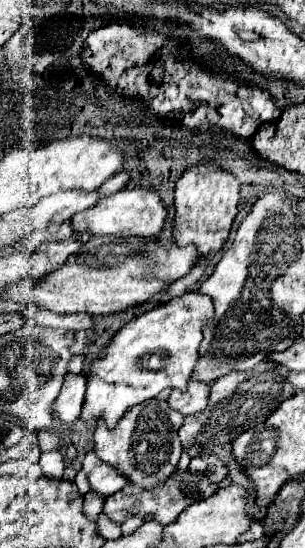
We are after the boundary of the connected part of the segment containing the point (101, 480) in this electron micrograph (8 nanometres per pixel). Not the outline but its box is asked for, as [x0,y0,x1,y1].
[82,449,130,497]

